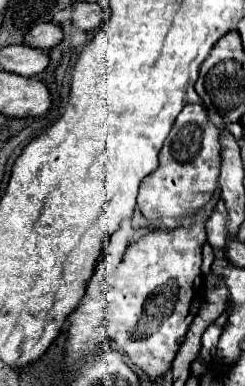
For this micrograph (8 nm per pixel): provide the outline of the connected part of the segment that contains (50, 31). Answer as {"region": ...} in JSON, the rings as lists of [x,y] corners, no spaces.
{"region":[[[39,23],[35,25],[23,39],[23,43],[27,47],[35,47],[35,49],[43,49],[49,51],[51,47],[55,47],[59,41],[63,39],[61,29],[55,23]]]}

